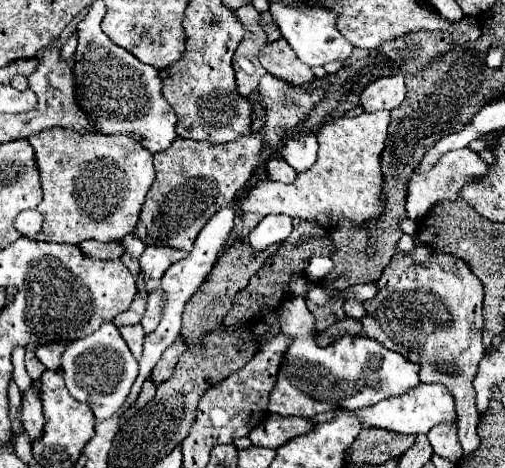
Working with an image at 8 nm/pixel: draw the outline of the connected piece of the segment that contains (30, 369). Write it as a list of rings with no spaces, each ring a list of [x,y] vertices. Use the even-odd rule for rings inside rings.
[[[33,351],[25,353],[25,369],[27,369],[27,373],[29,373],[31,379],[39,379],[43,375],[43,371],[45,371],[43,363],[33,355]]]

